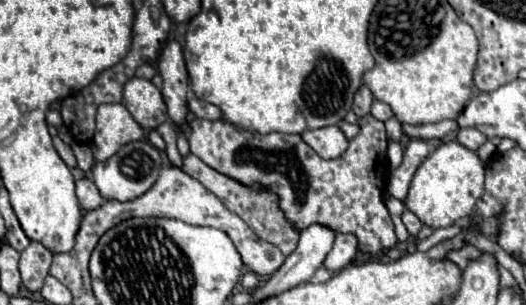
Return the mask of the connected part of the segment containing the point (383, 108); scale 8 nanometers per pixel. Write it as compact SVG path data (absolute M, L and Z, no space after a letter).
M373 101L373 107L371 107L371 115L379 121L387 121L389 117L393 117L393 111L387 103L381 103L381 101Z

